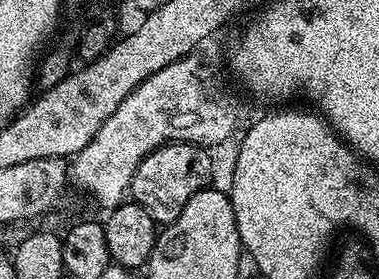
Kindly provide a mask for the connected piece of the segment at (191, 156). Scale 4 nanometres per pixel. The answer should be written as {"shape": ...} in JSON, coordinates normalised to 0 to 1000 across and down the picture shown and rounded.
{"shape":[[[451,513],[401,538],[359,599],[338,692],[351,731],[380,742],[380,756],[391,756],[391,771],[401,771],[409,806],[435,814],[451,806],[464,785],[464,771],[475,771],[475,756],[485,756],[496,713],[507,713],[507,699],[517,699],[517,685],[541,677],[551,663],[551,545],[525,520]]]}

